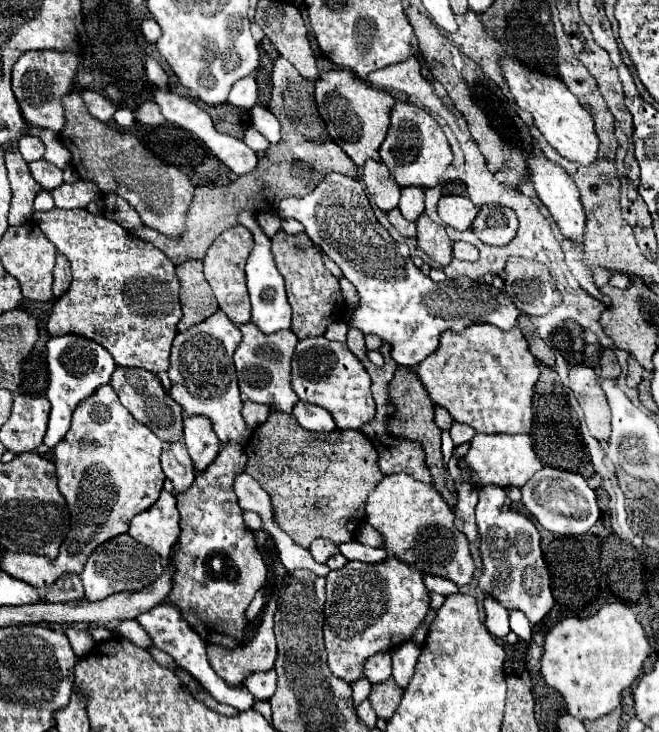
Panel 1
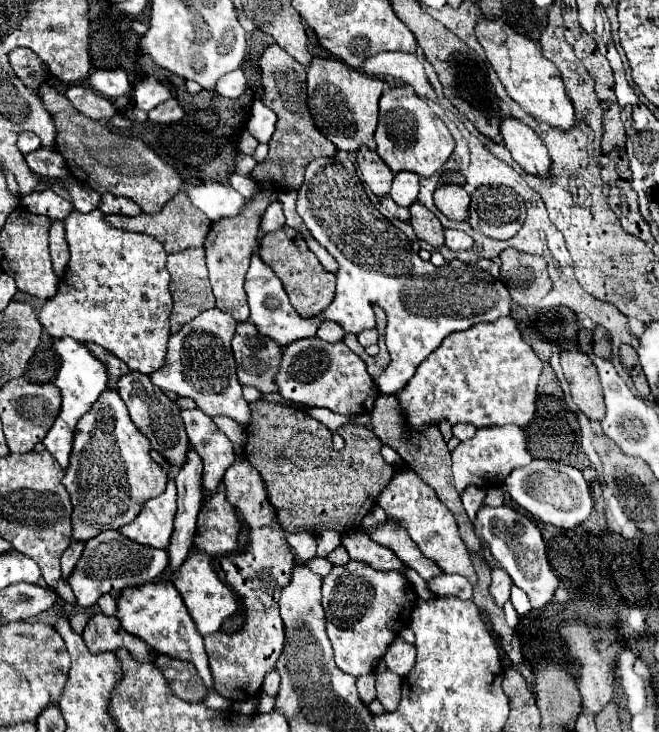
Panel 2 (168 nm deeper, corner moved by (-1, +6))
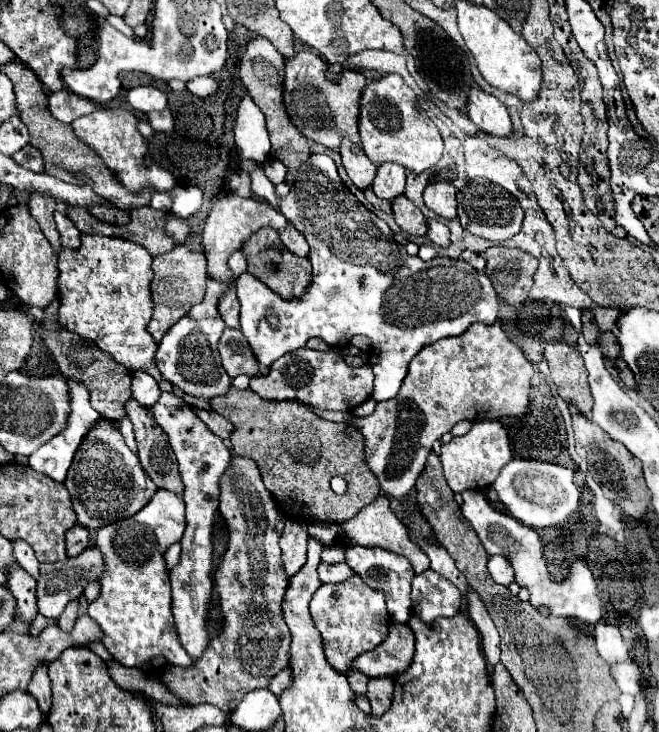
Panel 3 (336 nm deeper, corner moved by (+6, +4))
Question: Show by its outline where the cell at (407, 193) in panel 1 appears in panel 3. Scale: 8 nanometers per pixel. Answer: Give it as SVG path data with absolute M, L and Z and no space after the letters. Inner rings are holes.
M380 164L378 174L372 182L372 190L378 198L394 200L404 194L406 186L406 168L400 164Z

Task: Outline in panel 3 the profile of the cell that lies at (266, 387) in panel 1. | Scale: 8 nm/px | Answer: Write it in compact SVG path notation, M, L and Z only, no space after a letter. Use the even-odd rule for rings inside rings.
M226 328L218 342L218 352L222 358L222 366L230 378L236 378L240 374L260 376L258 362L252 356L252 350L240 330Z

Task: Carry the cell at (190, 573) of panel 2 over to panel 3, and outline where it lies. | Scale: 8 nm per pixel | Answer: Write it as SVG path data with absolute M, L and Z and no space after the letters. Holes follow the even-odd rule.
M162 392L160 400L150 408L156 424L168 436L168 444L172 446L180 478L184 482L184 502L186 502L186 532L182 538L182 558L176 568L170 570L172 582L172 612L176 620L176 630L180 636L180 644L190 654L192 660L198 660L208 646L208 632L206 632L206 614L212 594L212 526L214 514L218 510L218 496L220 496L220 476L230 464L230 450L196 414L190 406L178 398L174 392Z

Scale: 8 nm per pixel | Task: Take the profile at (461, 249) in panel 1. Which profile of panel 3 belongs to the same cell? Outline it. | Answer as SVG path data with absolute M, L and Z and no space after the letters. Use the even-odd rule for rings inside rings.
M428 220L428 238L436 246L444 246L446 248L450 244L450 230L438 220Z

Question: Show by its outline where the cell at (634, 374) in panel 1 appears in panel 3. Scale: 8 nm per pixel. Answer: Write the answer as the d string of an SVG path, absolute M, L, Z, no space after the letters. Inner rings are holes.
M606 332L606 334L600 334L600 348L602 348L602 354L606 356L606 358L618 358L618 354L620 354L620 346L618 346L618 342L616 342L616 336L612 334L612 332Z

